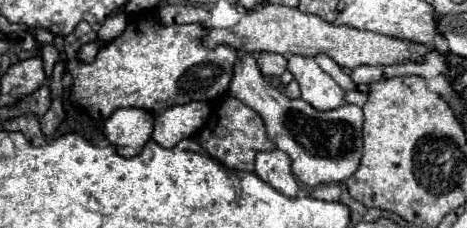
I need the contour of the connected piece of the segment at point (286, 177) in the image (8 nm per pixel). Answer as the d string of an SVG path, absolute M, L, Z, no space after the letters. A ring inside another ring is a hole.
M281 150L261 152L255 158L255 174L285 196L297 196L297 182L291 174L291 160Z

